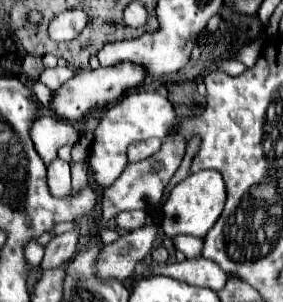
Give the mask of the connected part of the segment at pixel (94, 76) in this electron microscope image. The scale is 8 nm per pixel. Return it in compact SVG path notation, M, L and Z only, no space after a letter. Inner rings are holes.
M117 63L113 67L99 67L95 71L79 71L71 81L67 81L59 91L55 91L53 97L53 111L55 115L69 119L69 121L81 121L87 115L103 109L109 103L115 103L127 89L135 89L141 87L145 83L145 79L149 77L149 71L143 65L137 63Z

